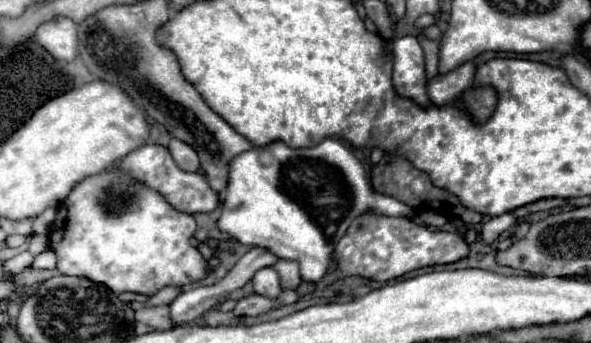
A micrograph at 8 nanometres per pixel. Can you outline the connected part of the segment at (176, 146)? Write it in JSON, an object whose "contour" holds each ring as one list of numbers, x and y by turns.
{"contour":[[172,138,170,144,168,144,168,150,170,150,174,162,176,162,182,170,186,170,186,172,196,172,196,170,200,168,198,154,196,154,186,142,182,142,182,140,178,140,178,138]]}

